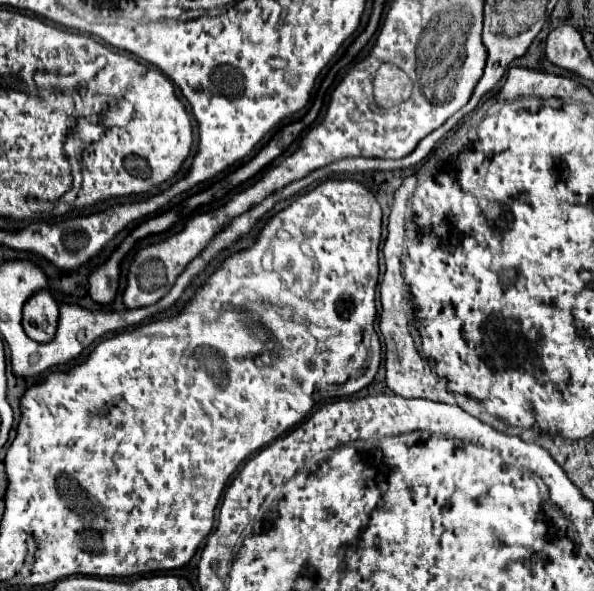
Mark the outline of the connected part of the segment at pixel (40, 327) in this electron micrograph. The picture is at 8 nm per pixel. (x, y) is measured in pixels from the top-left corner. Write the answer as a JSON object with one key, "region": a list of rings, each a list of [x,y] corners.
{"region":[[[47,289],[35,293],[23,311],[25,333],[37,343],[49,343],[55,337],[59,319],[59,305]]]}

